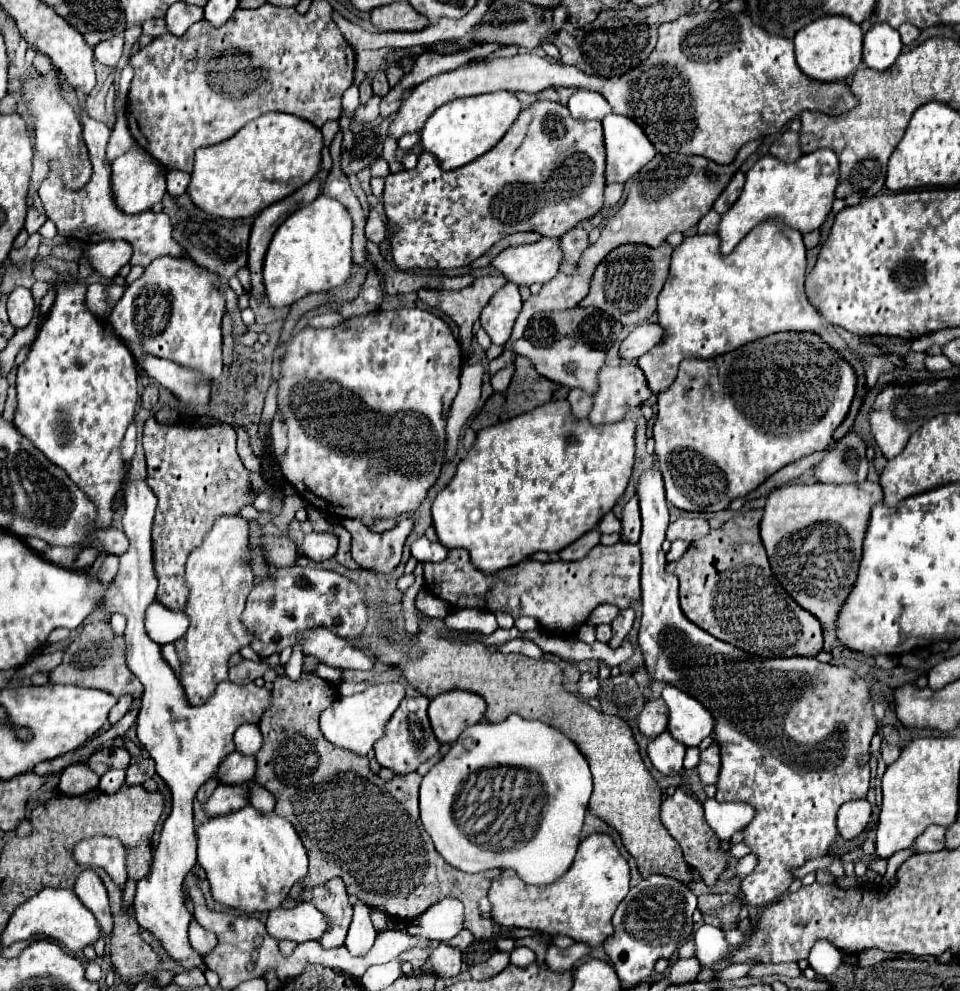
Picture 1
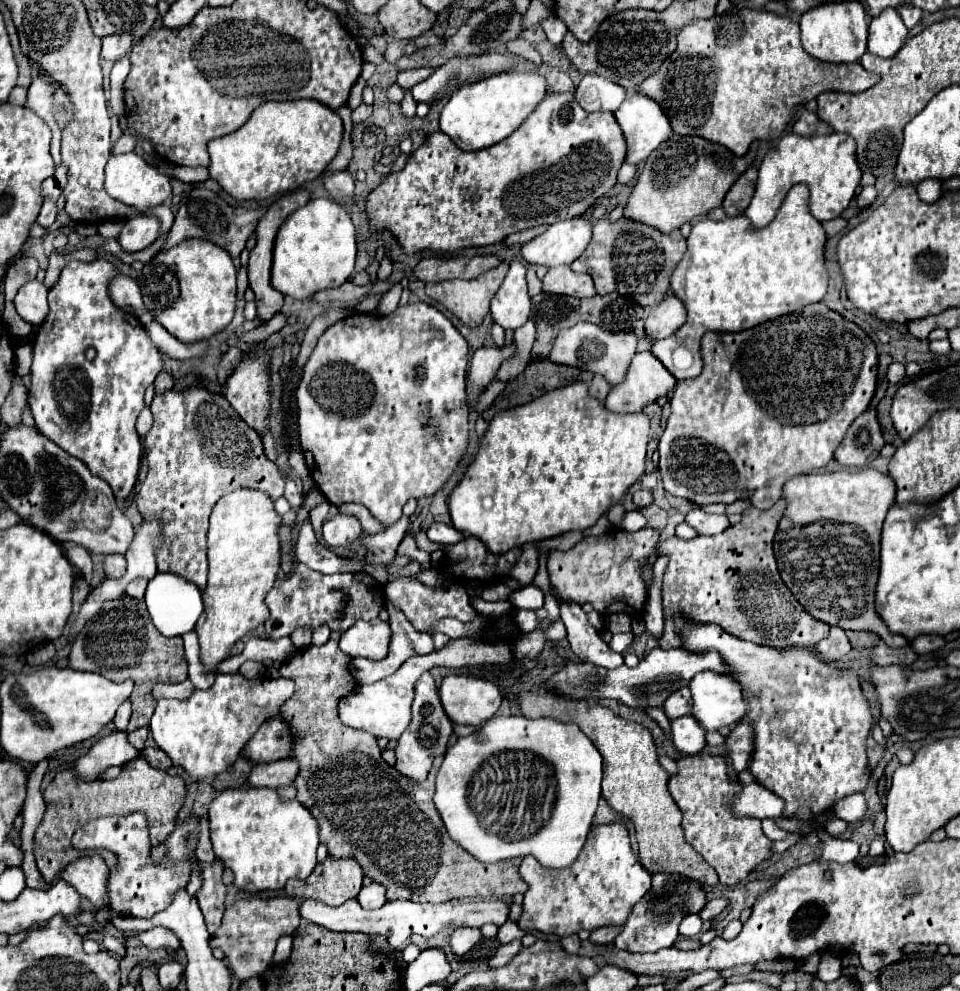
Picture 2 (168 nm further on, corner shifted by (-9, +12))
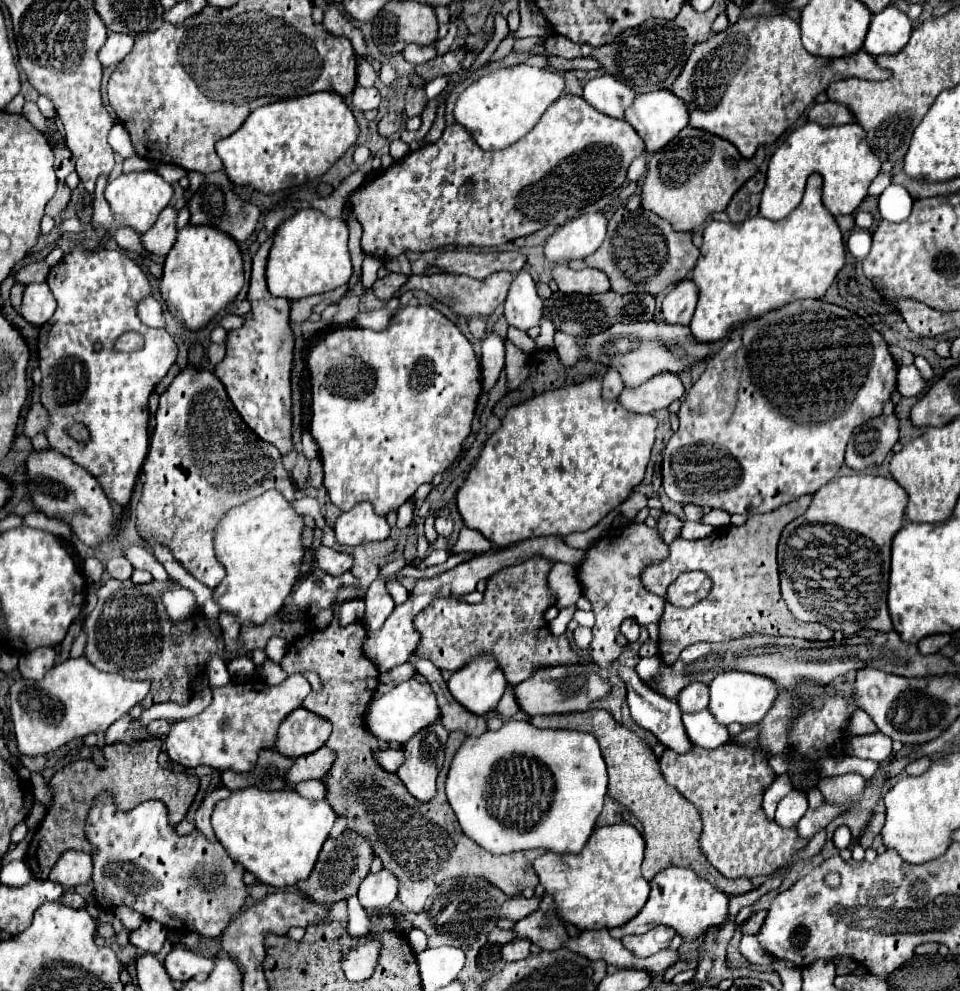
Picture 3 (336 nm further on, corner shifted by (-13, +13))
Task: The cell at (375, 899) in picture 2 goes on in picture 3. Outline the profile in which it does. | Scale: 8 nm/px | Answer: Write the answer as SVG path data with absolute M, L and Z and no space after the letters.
M389 869L369 873L359 885L359 901L367 911L385 911L397 897L399 881Z

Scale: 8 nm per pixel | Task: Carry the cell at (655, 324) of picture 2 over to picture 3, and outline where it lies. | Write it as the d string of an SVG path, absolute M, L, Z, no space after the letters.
M691 279L679 281L663 299L661 313L667 323L679 323L689 325L695 305L699 299L699 289L695 289L695 283Z

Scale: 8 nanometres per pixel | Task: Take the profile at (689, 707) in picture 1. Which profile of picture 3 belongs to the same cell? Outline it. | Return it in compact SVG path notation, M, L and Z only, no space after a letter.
M719 673L711 681L709 689L711 689L709 711L715 715L715 719L723 725L741 723L745 727L759 723L779 695L779 687L775 685L775 681L771 681L769 677L759 677L755 673Z

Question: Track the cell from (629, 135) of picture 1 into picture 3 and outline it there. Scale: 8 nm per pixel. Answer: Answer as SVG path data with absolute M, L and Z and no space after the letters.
M669 89L651 91L651 93L637 95L633 105L625 111L625 119L627 119L627 123L631 123L631 127L645 141L647 151L655 153L655 151L659 151L659 147L667 145L683 127L687 127L687 123L689 123L689 105Z

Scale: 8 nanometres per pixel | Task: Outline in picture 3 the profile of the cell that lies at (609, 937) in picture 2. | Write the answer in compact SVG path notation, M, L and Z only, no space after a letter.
M667 867L659 871L651 881L651 893L645 903L645 907L639 911L637 917L633 917L629 923L609 929L611 937L625 937L625 935L639 935L647 933L647 929L653 929L655 925L667 925L675 929L677 935L683 937L683 941L695 941L703 937L709 929L717 929L727 923L729 917L729 895L715 889L711 883L695 875L695 871L685 867Z

